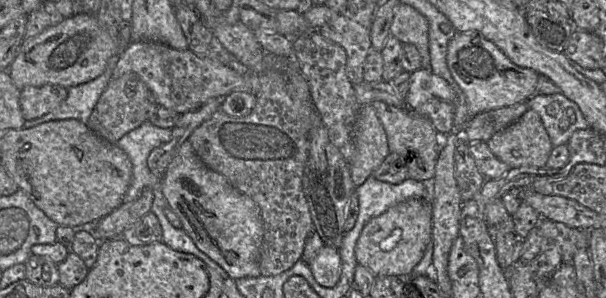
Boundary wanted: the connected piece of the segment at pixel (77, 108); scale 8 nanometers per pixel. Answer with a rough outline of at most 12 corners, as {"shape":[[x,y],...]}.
{"shape":[[120,55],[94,80],[68,88],[65,101],[42,117],[30,129],[56,120],[86,124],[112,78]]}

